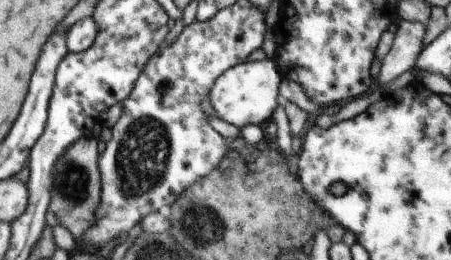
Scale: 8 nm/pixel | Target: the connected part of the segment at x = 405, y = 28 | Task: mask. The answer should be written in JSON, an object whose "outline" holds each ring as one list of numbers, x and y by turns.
{"outline":[[398,22,393,45,381,62,378,86,394,82,406,70,415,70,417,58,424,48,425,30,426,26,419,22]]}

